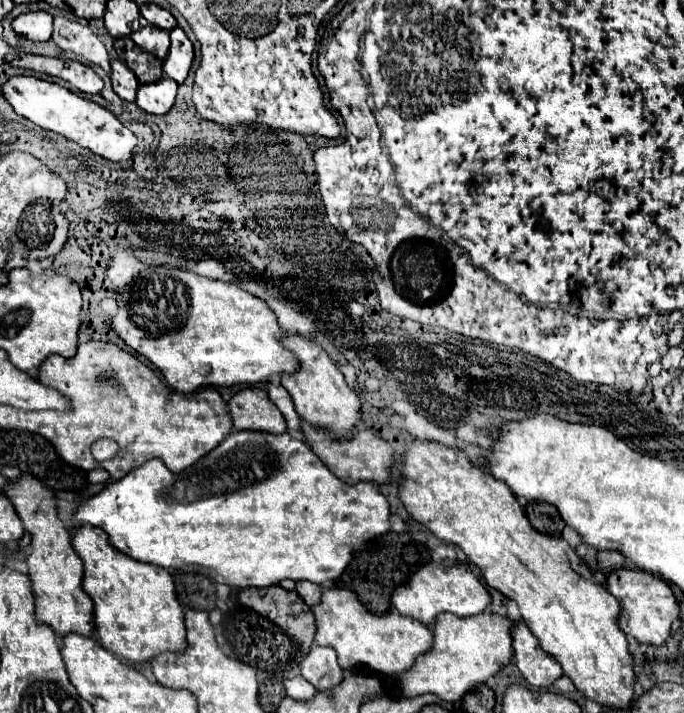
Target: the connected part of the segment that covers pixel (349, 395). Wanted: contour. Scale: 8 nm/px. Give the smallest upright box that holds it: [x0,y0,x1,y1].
[282,333,360,437]

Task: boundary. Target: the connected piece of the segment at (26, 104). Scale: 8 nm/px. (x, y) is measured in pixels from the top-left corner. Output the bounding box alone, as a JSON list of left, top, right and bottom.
[2,75,136,161]

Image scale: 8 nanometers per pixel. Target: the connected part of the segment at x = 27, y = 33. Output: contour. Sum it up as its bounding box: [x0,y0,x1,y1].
[12,11,52,41]

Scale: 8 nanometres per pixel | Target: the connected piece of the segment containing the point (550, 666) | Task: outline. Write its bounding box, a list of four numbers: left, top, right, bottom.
[512,619,562,687]

